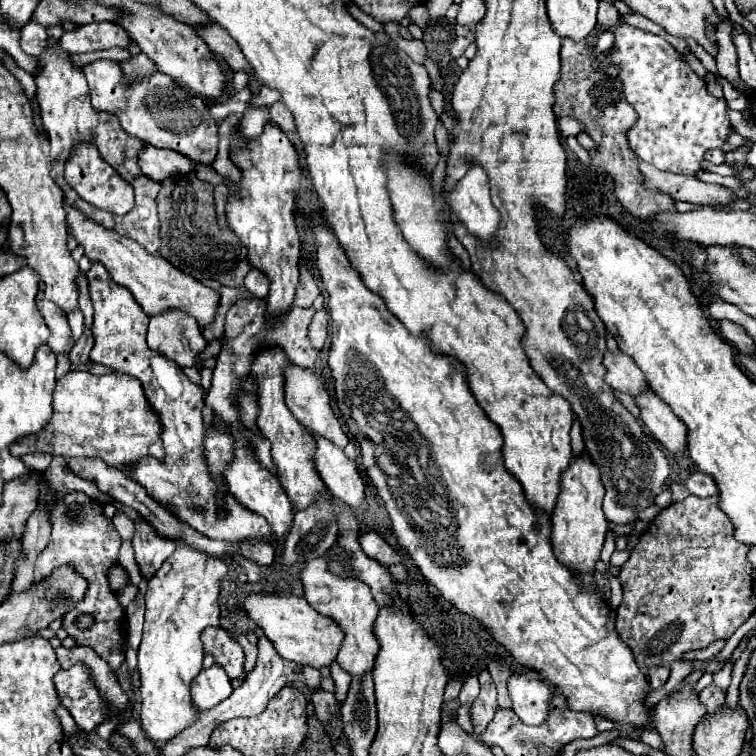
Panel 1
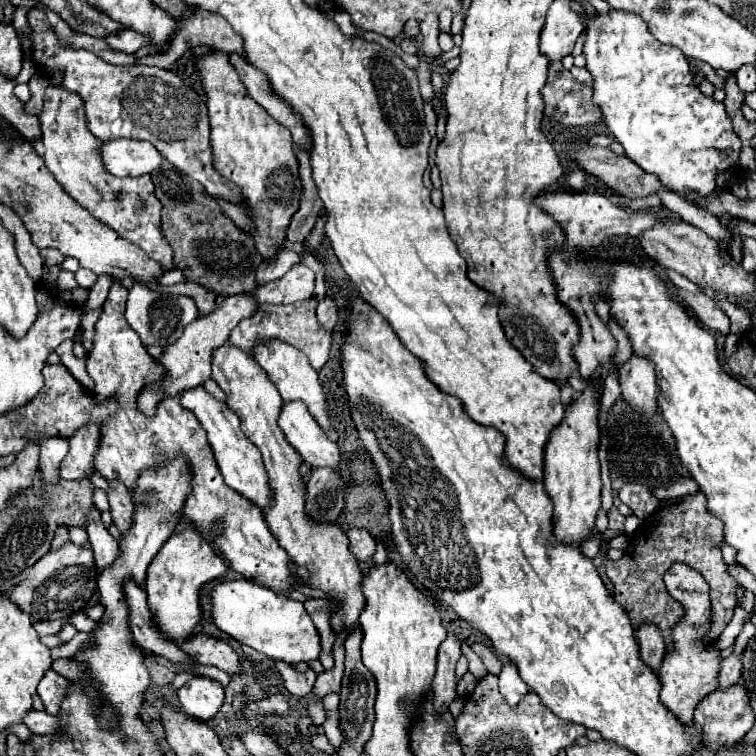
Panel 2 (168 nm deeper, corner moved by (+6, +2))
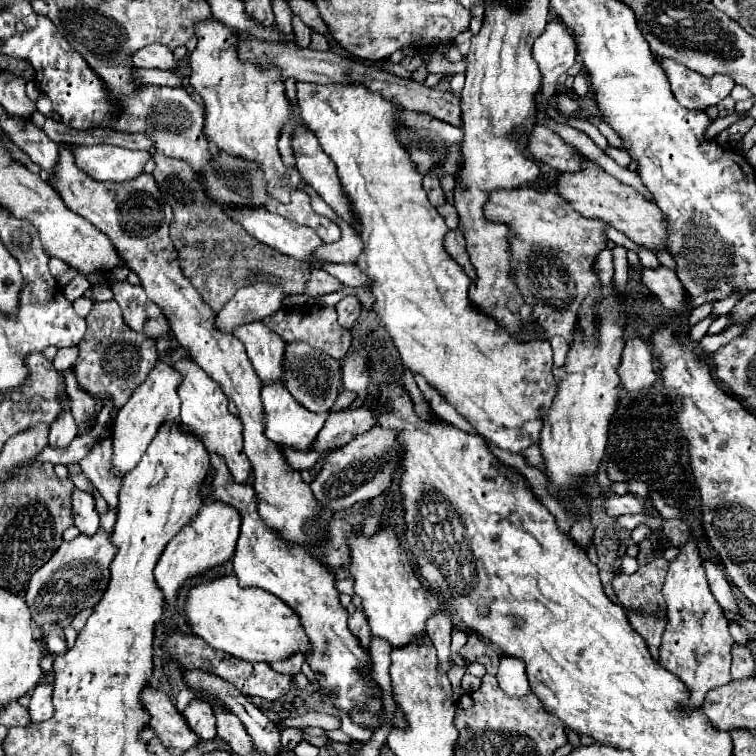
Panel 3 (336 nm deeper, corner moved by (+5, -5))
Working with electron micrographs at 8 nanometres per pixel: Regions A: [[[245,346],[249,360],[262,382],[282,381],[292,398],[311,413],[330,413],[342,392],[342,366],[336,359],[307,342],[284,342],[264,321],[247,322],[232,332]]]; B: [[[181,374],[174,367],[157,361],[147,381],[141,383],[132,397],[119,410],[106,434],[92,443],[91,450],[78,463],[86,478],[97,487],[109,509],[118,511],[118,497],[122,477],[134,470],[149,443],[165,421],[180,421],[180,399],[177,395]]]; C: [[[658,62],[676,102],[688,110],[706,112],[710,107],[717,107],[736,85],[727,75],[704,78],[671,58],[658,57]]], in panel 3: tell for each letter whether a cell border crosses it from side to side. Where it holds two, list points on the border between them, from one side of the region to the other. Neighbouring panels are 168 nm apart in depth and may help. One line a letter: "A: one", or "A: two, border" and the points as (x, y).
A: two, border (285, 343), (282, 355), (282, 380)
B: two, border (110, 427), (111, 454), (108, 470), (114, 476), (120, 478)
C: one

